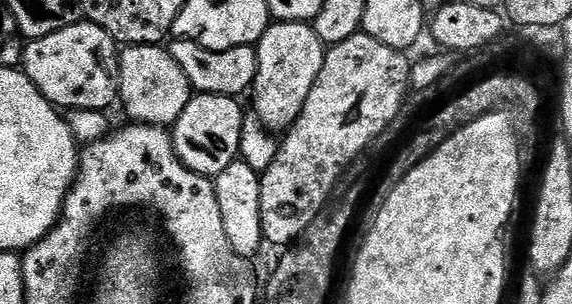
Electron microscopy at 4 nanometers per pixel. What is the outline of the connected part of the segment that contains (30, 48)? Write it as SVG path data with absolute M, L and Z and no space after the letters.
M78 22L71 26L63 26L63 30L55 30L55 34L47 34L38 40L30 40L26 43L25 53L21 59L21 68L30 82L37 87L52 102L58 110L95 110L105 112L112 104L119 100L117 86L117 61L119 59L119 45L116 40L107 34L97 24Z

